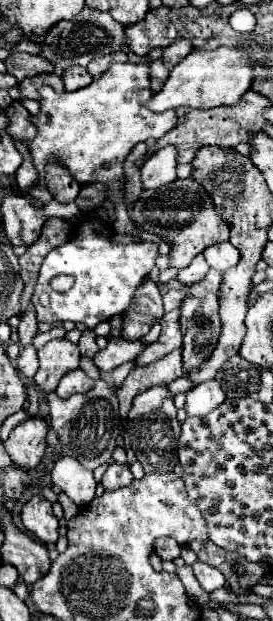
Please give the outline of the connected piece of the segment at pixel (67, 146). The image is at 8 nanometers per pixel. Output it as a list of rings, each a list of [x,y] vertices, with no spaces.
[[[148,60],[146,62],[140,62],[140,64],[134,64],[134,62],[116,62],[112,64],[94,84],[86,86],[86,88],[80,88],[76,92],[62,92],[62,94],[56,94],[50,86],[42,86],[40,88],[40,114],[34,116],[34,124],[38,128],[38,136],[28,144],[30,148],[30,154],[32,154],[32,160],[34,160],[34,166],[40,174],[40,186],[32,188],[30,194],[38,200],[42,200],[44,204],[50,202],[50,192],[42,186],[44,182],[44,164],[48,158],[58,158],[68,170],[70,174],[74,176],[76,182],[80,184],[86,184],[86,182],[102,182],[108,186],[108,202],[114,204],[114,216],[116,216],[116,222],[114,222],[114,230],[118,234],[128,234],[128,236],[139,237],[142,240],[154,242],[158,244],[159,253],[161,255],[168,255],[170,252],[170,246],[163,241],[163,239],[155,234],[138,230],[138,226],[134,226],[130,214],[128,214],[128,208],[126,208],[126,196],[124,196],[124,184],[122,184],[122,162],[124,158],[130,154],[130,150],[138,144],[138,142],[144,142],[148,138],[160,138],[162,134],[170,132],[176,124],[178,124],[178,116],[174,110],[166,110],[166,112],[150,112],[146,108],[146,102],[150,100],[152,96],[152,90],[150,90],[150,76],[148,76]]]

